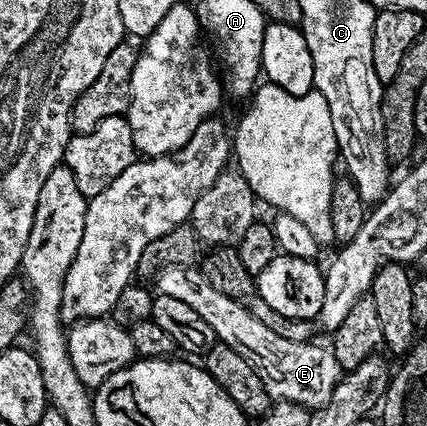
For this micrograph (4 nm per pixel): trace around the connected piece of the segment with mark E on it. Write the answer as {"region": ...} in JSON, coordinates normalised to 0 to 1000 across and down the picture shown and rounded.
{"region":[[[457,627],[379,629],[361,650],[363,683],[379,695],[419,700],[436,709],[468,744],[482,765],[501,775],[508,800],[539,822],[550,822],[595,859],[595,869],[618,890],[618,913],[639,941],[677,939],[681,948],[705,948],[710,958],[738,962],[768,946],[778,920],[801,890],[801,866],[782,840],[775,815],[759,817],[742,803],[679,803],[660,784],[642,784],[632,765],[604,756],[595,737],[564,707],[539,700],[511,681],[480,653],[475,636]]]}

